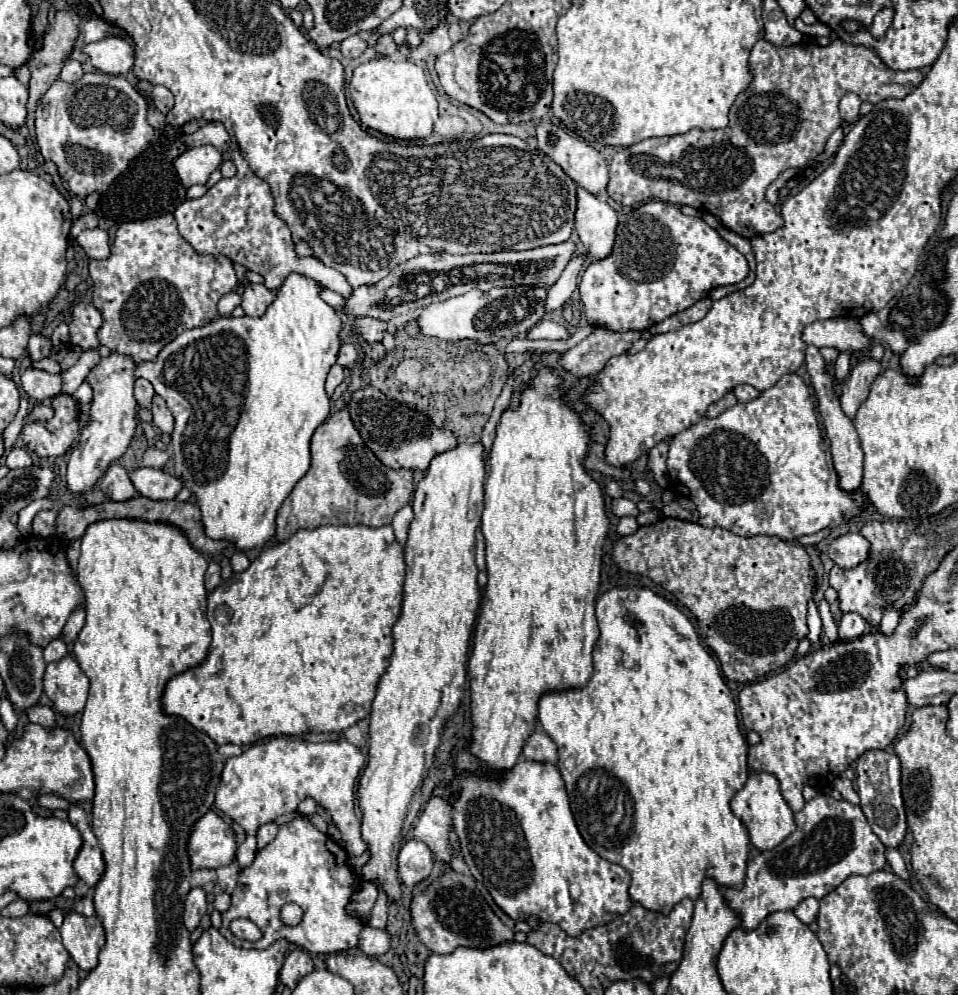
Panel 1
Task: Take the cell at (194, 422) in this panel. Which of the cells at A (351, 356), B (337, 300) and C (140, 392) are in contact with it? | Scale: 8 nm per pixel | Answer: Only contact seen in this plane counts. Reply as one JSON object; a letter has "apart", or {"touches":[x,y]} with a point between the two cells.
{"A":{"touches":[337,354]},"B":{"touches":[329,303]},"C":{"touches":[150,384]}}

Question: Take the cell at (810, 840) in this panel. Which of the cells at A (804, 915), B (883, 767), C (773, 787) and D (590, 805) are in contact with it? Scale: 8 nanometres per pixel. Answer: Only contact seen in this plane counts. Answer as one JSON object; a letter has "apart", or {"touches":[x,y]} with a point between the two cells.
{"A":{"touches":[806,898]},"B":{"touches":[870,826]},"C":{"touches":[784,838]},"D":{"touches":[743,879]}}

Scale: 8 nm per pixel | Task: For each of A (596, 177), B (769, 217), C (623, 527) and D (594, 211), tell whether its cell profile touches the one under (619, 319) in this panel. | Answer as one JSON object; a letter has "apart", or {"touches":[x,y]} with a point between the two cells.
{"A":"apart","B":{"touches":[656,199]},"C":"apart","D":{"touches":[614,241]}}

